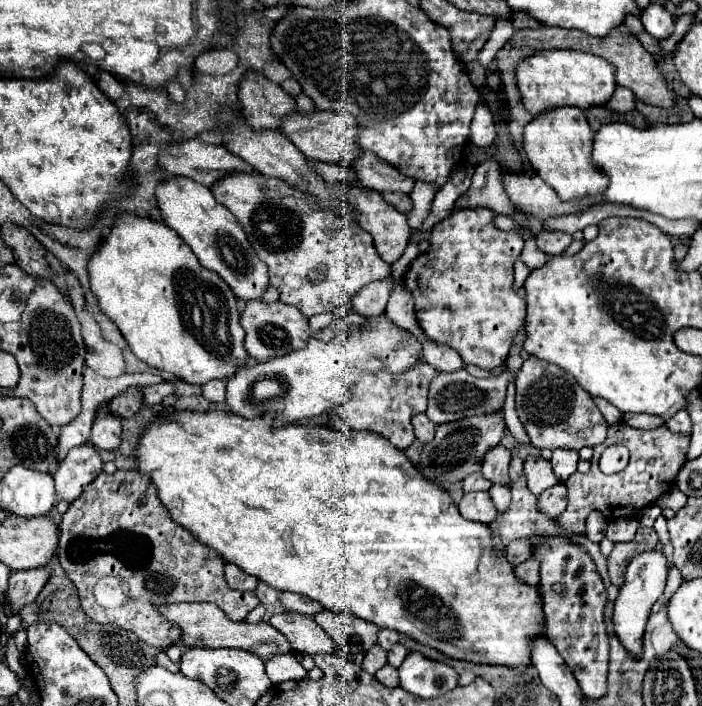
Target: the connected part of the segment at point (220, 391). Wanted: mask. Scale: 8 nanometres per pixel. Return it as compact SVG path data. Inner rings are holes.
M210 380L202 386L202 396L210 402L222 402L226 396L226 380Z

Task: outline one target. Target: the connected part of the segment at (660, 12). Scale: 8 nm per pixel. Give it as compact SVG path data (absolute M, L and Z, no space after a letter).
M650 4L648 8L644 8L642 14L640 14L640 20L644 24L644 30L648 34L652 34L656 40L668 38L672 34L674 18L660 4Z

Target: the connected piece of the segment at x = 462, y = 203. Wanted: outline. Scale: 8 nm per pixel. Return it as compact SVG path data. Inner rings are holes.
M486 158L476 166L470 190L456 202L456 210L452 210L452 214L462 208L478 206L484 206L498 214L512 214L514 206L500 186L500 164L494 158Z

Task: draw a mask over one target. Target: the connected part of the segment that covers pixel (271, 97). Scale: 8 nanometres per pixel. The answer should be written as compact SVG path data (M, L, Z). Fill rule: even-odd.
M248 70L244 74L238 98L248 124L256 130L278 128L282 116L296 110L294 98L290 94L254 70Z

